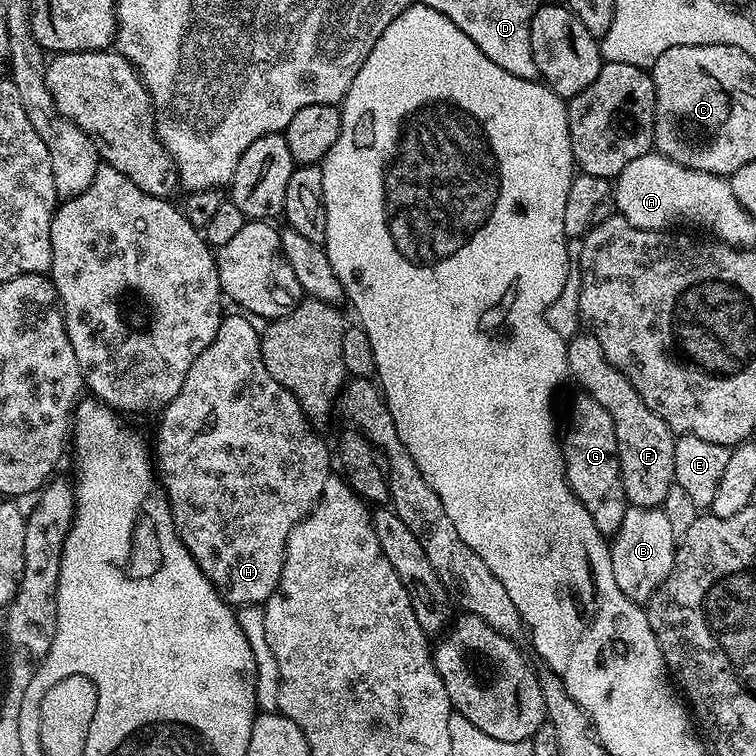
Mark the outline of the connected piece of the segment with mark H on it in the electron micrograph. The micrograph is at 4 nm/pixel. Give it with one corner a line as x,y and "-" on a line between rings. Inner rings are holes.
236,314
240,316
228,316
225,315
221,319
218,326
218,334
214,334
214,342
210,342
210,346
206,346
206,350
202,350
202,354
198,354
198,358
194,358
194,366
190,366
190,370
186,374
186,378
182,382
182,390
178,390
178,394
174,394
174,398
171,402
164,405
162,411
159,413
160,425
156,428
156,444
154,440
154,467
158,473
158,479
164,489
164,494
168,498
168,505
172,511
172,517
174,518
174,526
176,527
176,533
181,542
186,546
186,550
190,550
190,554
194,558
194,562
198,562
198,566
206,574
206,578
214,585
223,595
224,599
233,606
243,606
245,604
259,604
263,605
265,600
269,600
274,594
274,590
278,586
280,581
280,575
282,574
282,566
284,565
284,551
286,550
286,542
290,538
290,530
294,530
294,526
299,520
305,520
308,517
309,512
312,511
312,507
318,502
318,498
322,492
322,486
328,481
330,475
330,469
328,469
328,456
330,460
330,448
320,441
320,436
317,429
314,427
311,420
302,410
302,406
294,398
294,394
290,394
290,390
286,390
286,386
282,386
278,382
274,382
274,378
270,374
270,370
266,370
266,362
262,362
262,350
260,349
261,333
256,332
256,328
251,319
244,314

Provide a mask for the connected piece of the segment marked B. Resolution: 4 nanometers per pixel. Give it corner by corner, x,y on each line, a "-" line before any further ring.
629,506
622,518
622,524
618,526
616,535
611,537
612,565
614,566
614,578
618,581
618,590
626,594
626,598
637,602
647,602
658,586
666,582
670,570
674,566
678,537
670,530
669,519
664,513
663,507
659,508
634,508

